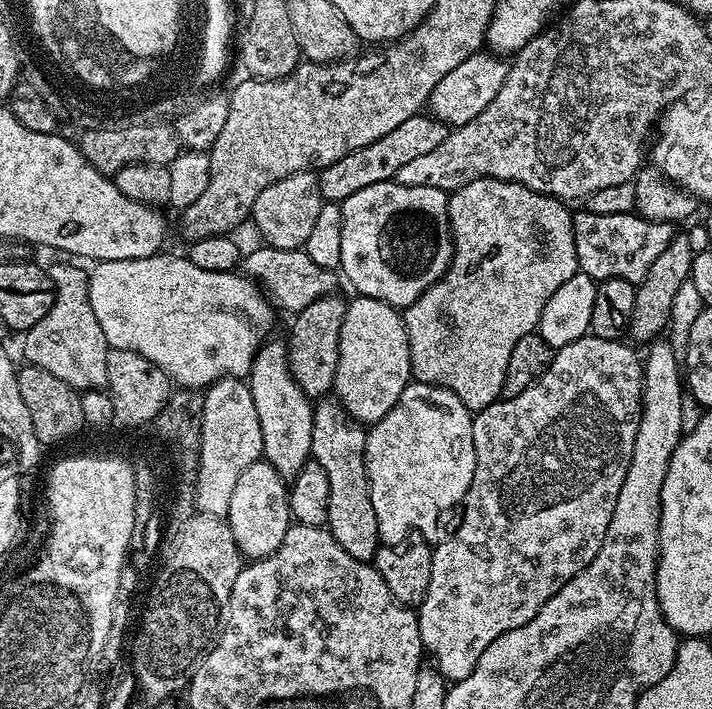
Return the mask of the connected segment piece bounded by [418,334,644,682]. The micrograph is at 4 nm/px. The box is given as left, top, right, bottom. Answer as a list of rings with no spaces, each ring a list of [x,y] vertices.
[[[587,334],[555,349],[552,365],[543,372],[536,381],[518,398],[499,399],[495,404],[486,406],[475,413],[472,418],[474,434],[474,478],[470,482],[470,490],[464,495],[460,525],[453,530],[452,536],[445,535],[433,547],[432,565],[430,566],[430,586],[426,586],[426,598],[418,606],[418,626],[425,653],[432,656],[431,663],[445,681],[455,682],[466,678],[474,670],[478,658],[482,658],[482,650],[494,642],[494,638],[502,638],[510,630],[518,630],[518,626],[526,626],[570,578],[574,578],[583,568],[594,562],[594,554],[602,546],[606,538],[606,530],[610,526],[610,518],[618,506],[618,494],[622,490],[622,482],[626,482],[626,470],[630,466],[630,458],[634,450],[634,438],[640,425],[640,399],[644,389],[644,366],[641,357],[636,356],[637,349],[623,339],[607,340]]]

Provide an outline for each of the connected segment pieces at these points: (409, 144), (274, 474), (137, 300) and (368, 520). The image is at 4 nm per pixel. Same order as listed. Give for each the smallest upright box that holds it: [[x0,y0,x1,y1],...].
[[318,114,449,202],[226,458,293,561],[88,254,278,389],[311,398,382,561]]

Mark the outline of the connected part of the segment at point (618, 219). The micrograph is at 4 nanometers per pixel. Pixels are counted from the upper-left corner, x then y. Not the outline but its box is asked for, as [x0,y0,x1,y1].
[572,210,678,284]

